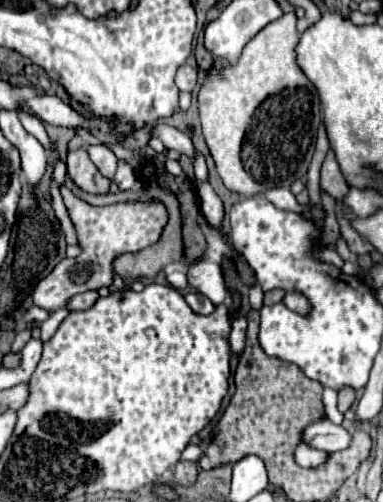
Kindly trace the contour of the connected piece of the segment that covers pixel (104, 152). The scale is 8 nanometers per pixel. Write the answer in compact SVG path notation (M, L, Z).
M92 144L92 146L86 146L86 152L88 152L90 160L98 166L98 170L104 176L108 176L108 178L114 176L118 158L116 158L116 154L108 146L104 146L104 144Z

